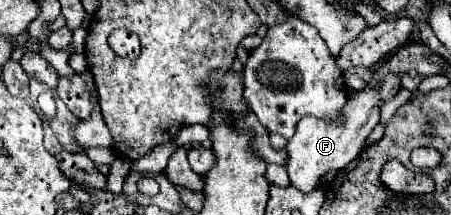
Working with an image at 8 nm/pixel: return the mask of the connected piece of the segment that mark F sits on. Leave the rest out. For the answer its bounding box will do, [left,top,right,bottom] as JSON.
[286,80,400,192]

